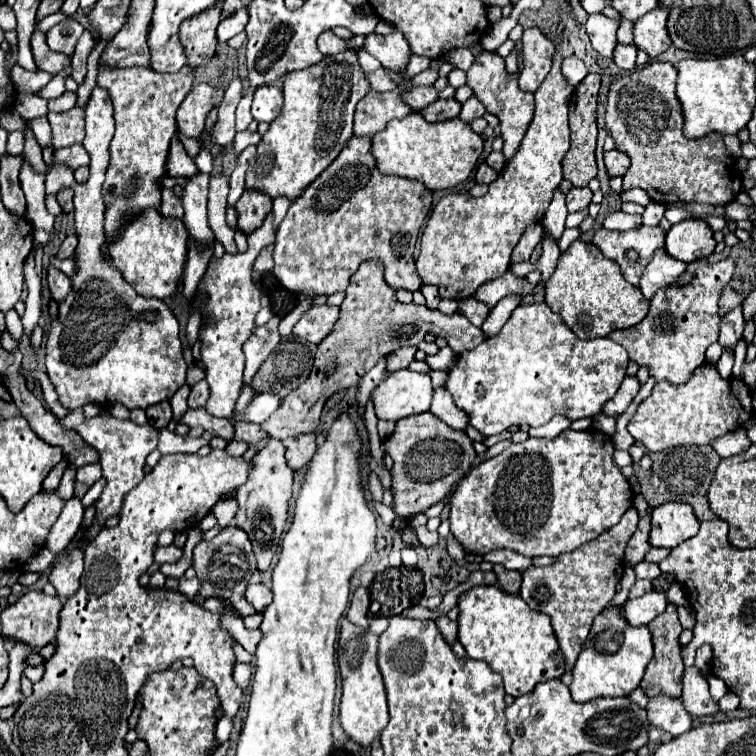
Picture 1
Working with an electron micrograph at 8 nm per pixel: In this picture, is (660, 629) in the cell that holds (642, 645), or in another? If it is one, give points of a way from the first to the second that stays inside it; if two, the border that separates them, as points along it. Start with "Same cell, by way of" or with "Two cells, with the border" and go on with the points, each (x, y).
Two cells, with the border (639, 687), (640, 682), (644, 677), (645, 669), (648, 667), (649, 661), (653, 658), (652, 635), (648, 630), (648, 625)

